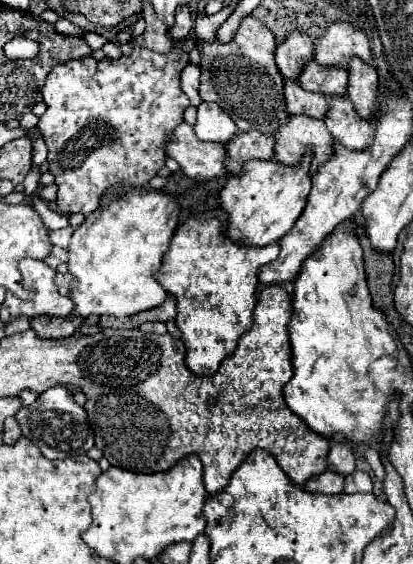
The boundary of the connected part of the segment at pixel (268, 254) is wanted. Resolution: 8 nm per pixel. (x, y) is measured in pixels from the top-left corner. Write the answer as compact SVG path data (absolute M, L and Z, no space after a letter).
M217 208L211 212L203 212L197 216L187 218L173 234L171 248L165 254L163 266L161 266L161 284L169 294L175 294L177 300L177 318L175 324L181 330L181 340L185 342L187 354L185 354L185 366L197 376L209 376L213 374L219 364L231 356L237 348L239 338L253 326L253 310L257 302L257 268L273 262L279 256L279 246L253 246L245 248L241 244L235 244L227 238L227 216Z

